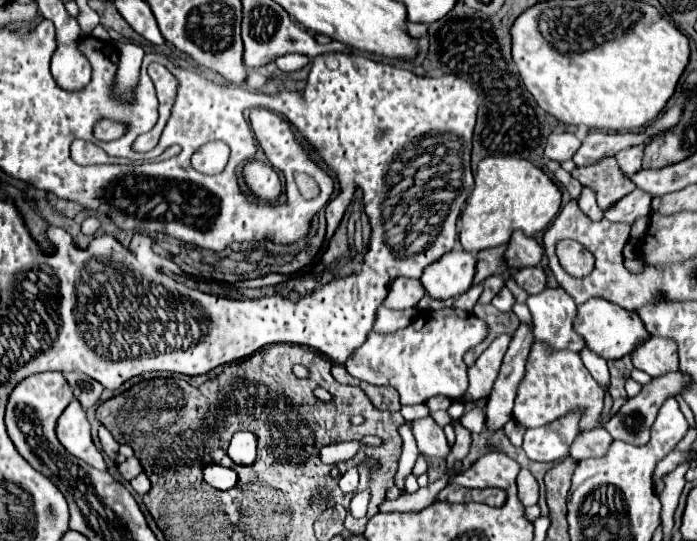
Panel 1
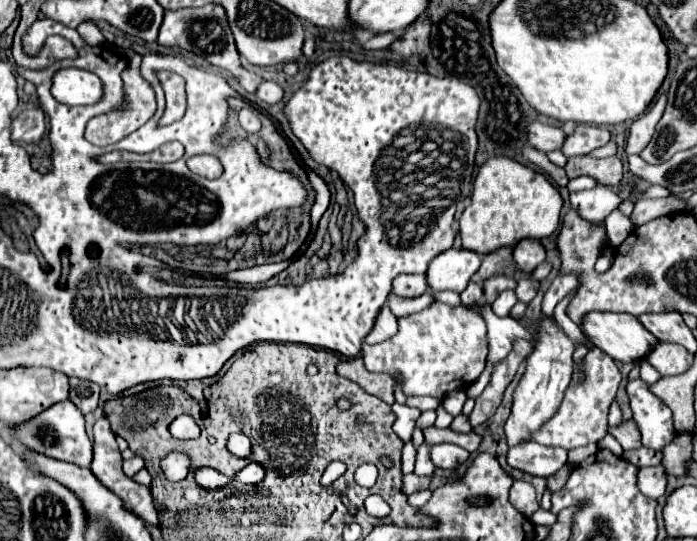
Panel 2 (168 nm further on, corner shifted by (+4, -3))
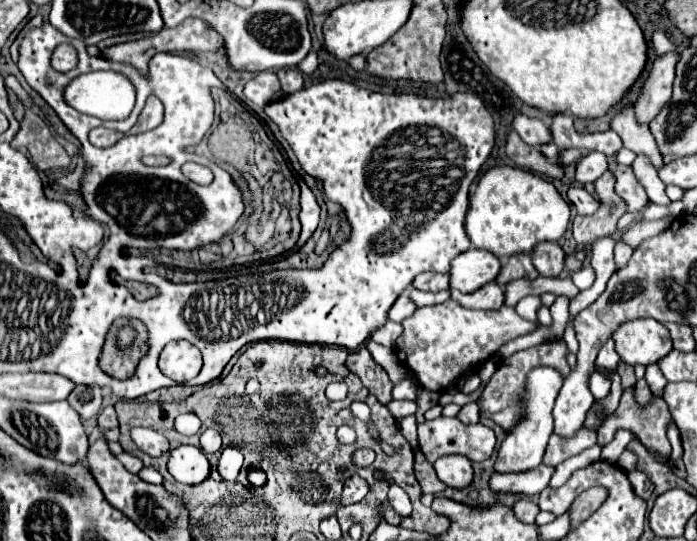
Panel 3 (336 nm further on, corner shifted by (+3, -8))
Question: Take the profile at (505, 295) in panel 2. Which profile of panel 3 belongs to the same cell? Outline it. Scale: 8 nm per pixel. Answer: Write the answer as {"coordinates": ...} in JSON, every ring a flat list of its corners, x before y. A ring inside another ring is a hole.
{"coordinates":[[527,296,527,298,519,300,519,304,515,306,515,310,517,310,519,316,527,318,529,322,539,324,539,320,537,320,537,310,539,310,541,306,543,306,543,304,541,304,541,298,539,298,539,296]]}

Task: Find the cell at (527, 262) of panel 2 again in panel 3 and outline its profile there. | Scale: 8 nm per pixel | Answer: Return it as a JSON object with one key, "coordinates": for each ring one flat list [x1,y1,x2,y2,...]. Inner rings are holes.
{"coordinates":[[557,242,537,244,533,250,533,266,541,276,559,276,563,272,565,252]]}

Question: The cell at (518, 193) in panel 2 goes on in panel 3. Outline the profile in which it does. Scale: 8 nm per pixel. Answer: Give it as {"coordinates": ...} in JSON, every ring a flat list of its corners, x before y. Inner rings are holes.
{"coordinates":[[495,166,481,176,465,220,471,244,479,250,493,252,499,260,513,254,531,253,539,242,557,242,567,226,569,204,557,188,541,176,513,166]]}

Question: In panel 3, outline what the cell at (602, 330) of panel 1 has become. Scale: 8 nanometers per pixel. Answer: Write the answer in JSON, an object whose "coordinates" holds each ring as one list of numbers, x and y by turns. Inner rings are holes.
{"coordinates":[[633,320,613,334,615,350,623,362,635,364,655,364,673,350,671,334,657,320]]}

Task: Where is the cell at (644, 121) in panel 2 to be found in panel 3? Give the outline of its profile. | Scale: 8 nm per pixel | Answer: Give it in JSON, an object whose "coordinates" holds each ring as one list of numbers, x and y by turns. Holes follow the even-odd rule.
{"coordinates":[[667,52,653,60,649,76,643,82,639,100,635,104,639,122,649,124,655,118,655,114,659,114,659,110,671,100,675,64,677,64,677,52]]}

